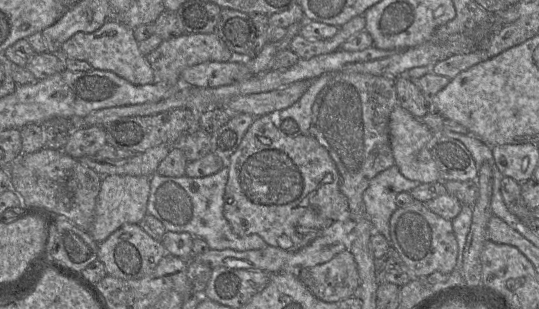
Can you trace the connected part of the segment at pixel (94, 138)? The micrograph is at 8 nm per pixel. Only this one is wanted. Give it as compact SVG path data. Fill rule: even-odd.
M101 125L77 127L71 130L63 151L74 159L80 159L96 155L106 143L106 134Z

